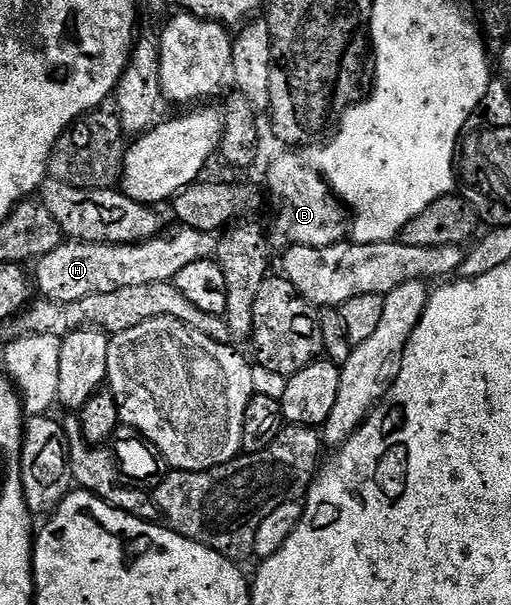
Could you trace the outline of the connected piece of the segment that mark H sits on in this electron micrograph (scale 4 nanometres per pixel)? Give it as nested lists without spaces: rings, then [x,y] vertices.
[[[173,226],[160,236],[143,240],[140,244],[96,244],[82,240],[69,240],[55,246],[51,254],[36,261],[35,288],[44,299],[55,302],[75,302],[91,294],[107,294],[111,290],[123,290],[123,286],[147,286],[148,284],[167,284],[176,281],[179,270],[191,266],[191,262],[210,259],[216,253],[218,237],[211,232],[200,232],[194,228]]]

